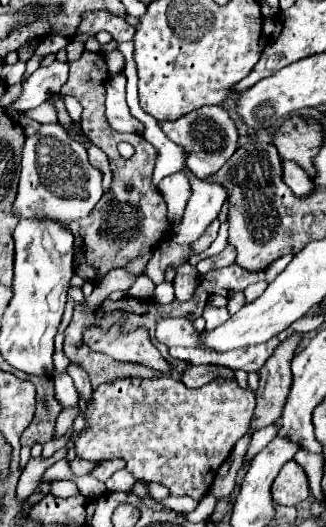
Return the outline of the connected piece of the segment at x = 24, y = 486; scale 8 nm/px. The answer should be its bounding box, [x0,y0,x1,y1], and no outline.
[16,446,68,500]

